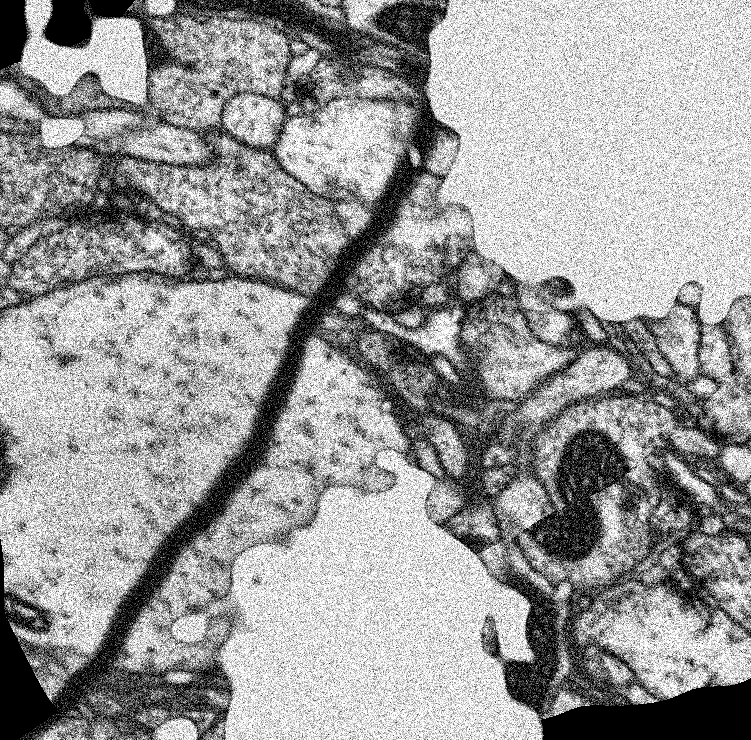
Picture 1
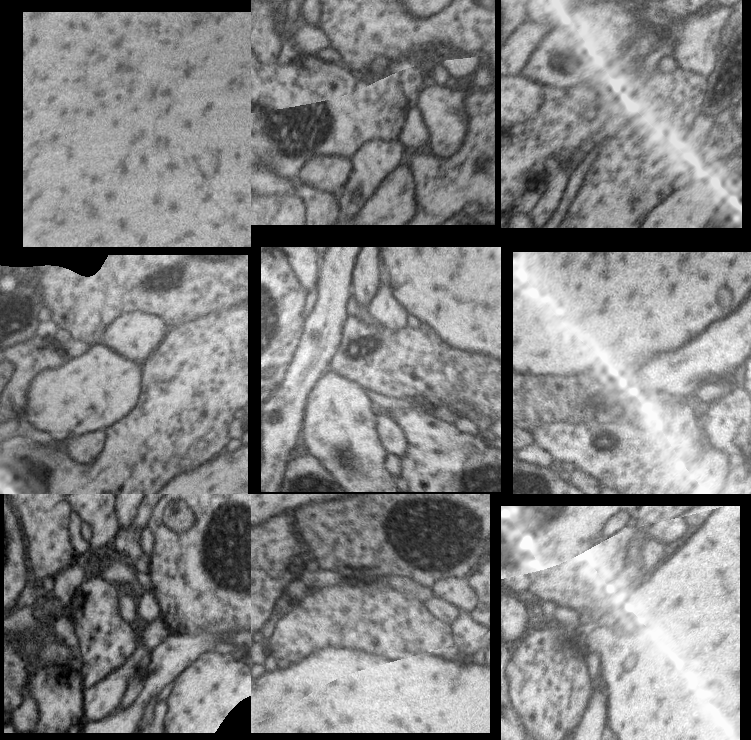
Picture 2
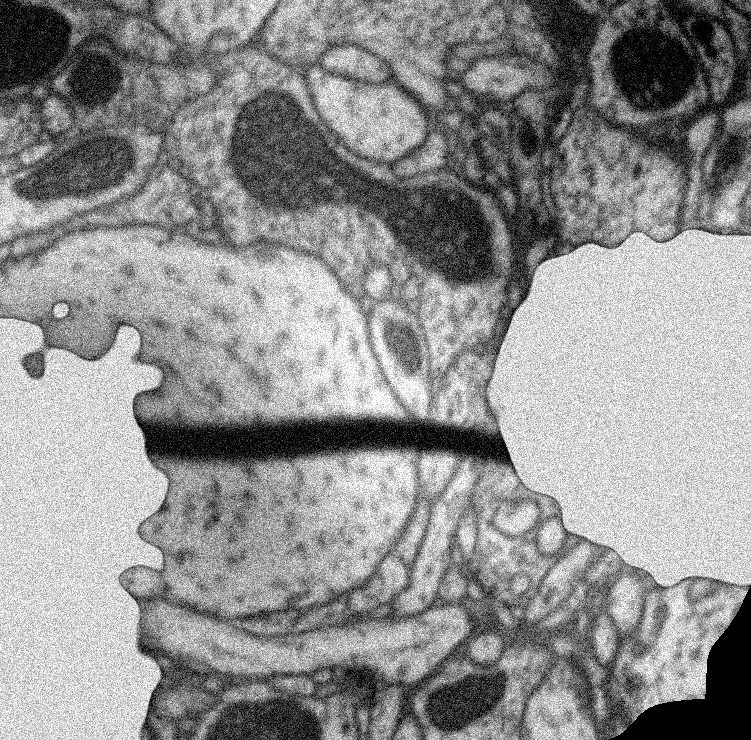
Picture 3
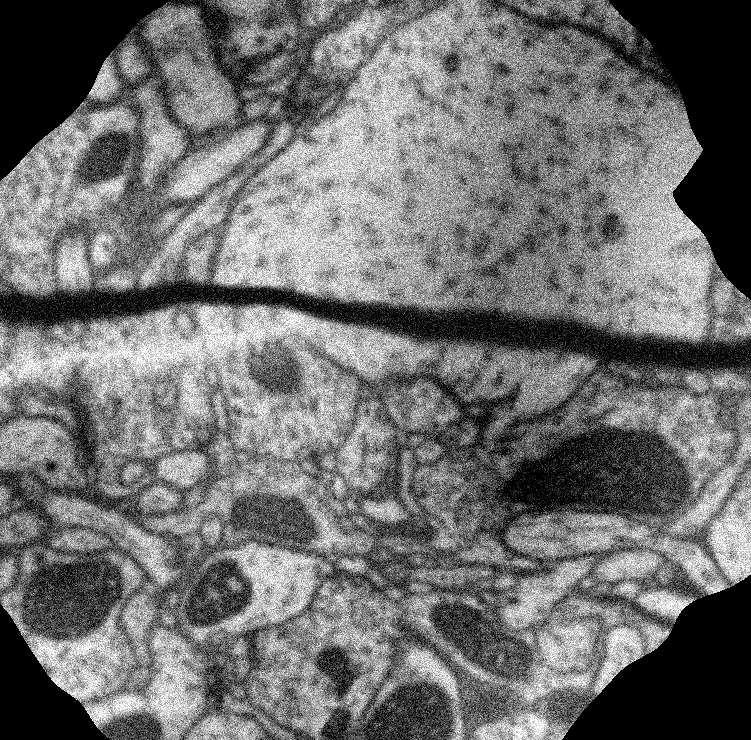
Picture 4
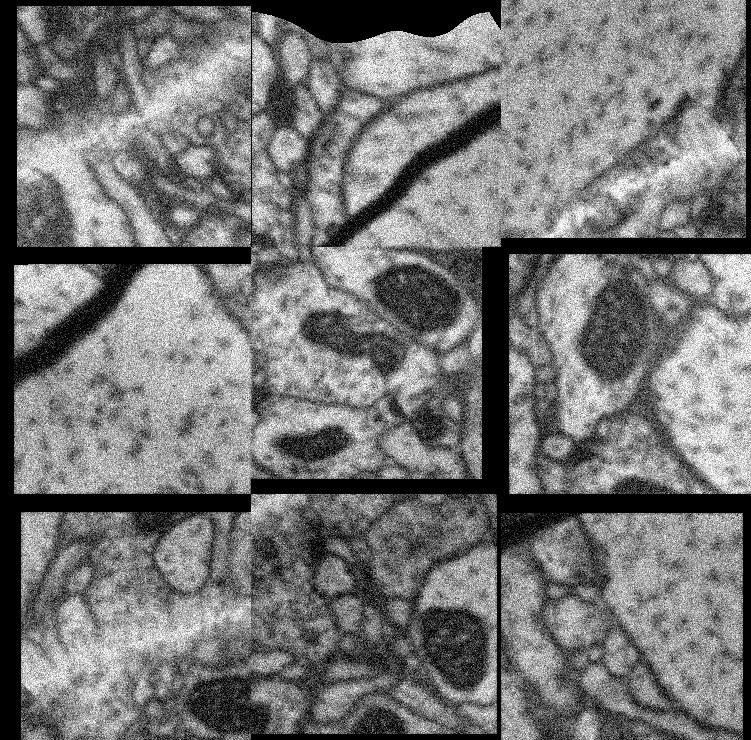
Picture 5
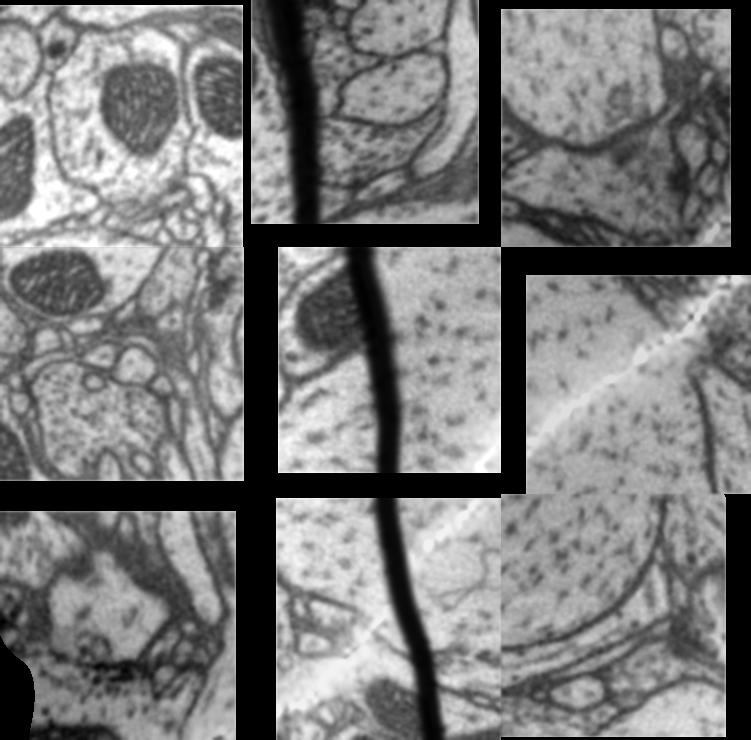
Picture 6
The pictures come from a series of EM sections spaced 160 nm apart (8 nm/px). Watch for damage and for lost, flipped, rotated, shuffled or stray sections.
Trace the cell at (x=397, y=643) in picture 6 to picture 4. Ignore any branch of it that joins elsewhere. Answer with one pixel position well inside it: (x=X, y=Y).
(x=203, y=97)

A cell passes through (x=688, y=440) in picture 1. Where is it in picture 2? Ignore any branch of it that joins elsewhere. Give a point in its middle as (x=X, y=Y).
(x=446, y=188)

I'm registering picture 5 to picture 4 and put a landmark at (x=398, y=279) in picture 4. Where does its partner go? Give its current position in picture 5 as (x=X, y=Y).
(x=515, y=46)

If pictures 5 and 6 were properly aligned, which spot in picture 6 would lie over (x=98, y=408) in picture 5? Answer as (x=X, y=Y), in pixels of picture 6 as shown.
(x=602, y=419)

